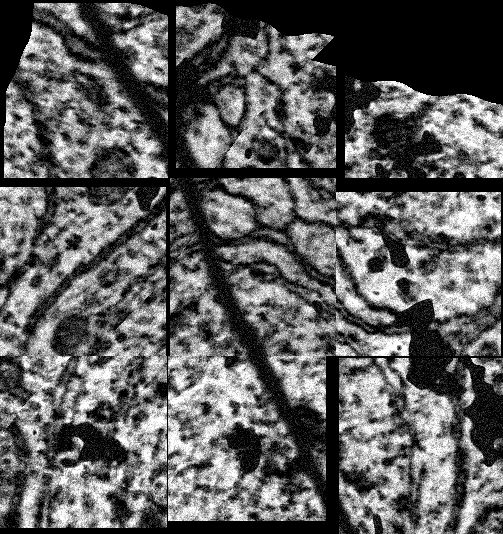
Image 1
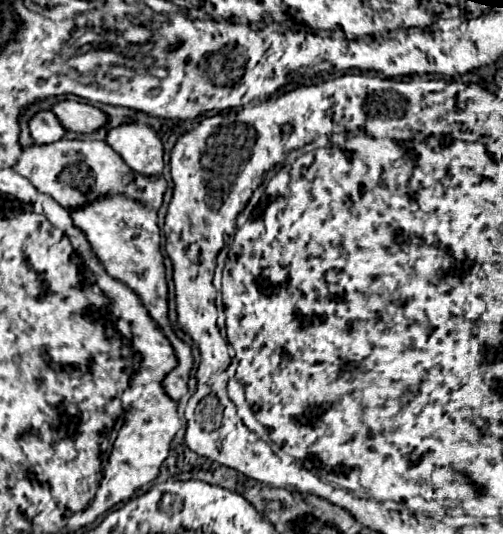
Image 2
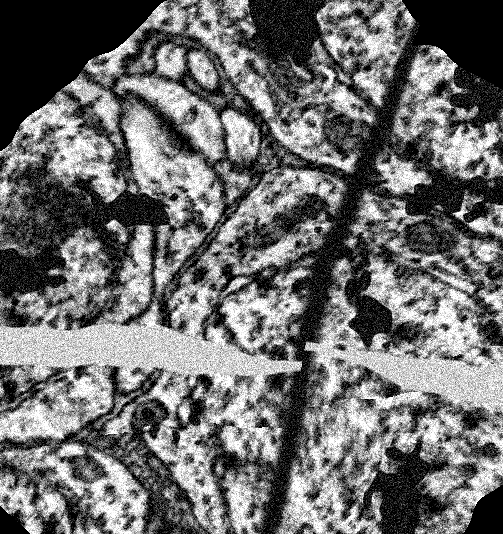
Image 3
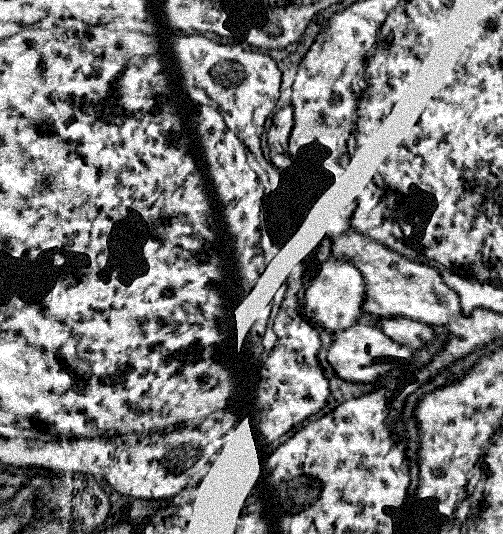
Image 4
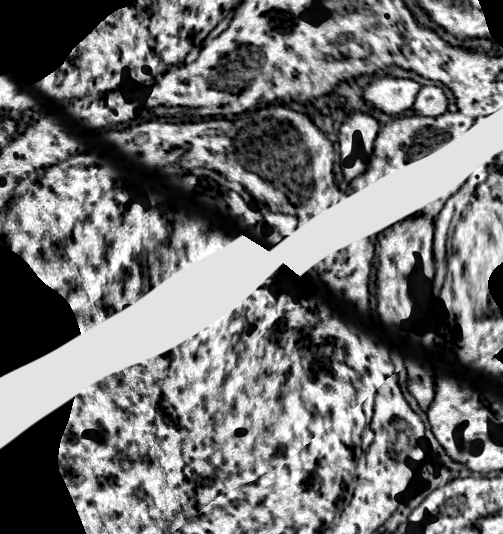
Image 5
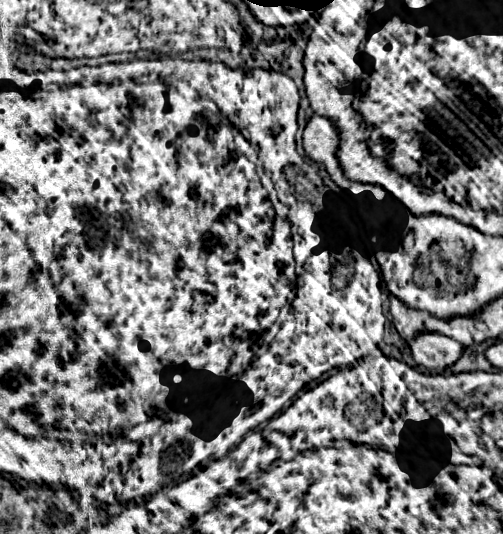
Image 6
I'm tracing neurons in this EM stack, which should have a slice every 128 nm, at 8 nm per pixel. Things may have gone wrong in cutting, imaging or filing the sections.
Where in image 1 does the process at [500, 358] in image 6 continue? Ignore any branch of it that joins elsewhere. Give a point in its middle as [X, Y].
[203, 147]

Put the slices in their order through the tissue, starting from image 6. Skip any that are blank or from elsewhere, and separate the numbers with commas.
6, 3, 2, 5, 1, 4

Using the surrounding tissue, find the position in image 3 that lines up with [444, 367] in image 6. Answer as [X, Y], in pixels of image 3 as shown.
[244, 100]

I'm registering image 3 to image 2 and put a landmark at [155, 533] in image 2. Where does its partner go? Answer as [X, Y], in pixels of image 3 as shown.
[64, 481]

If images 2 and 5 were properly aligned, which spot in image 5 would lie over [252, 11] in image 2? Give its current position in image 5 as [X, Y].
[190, 49]

